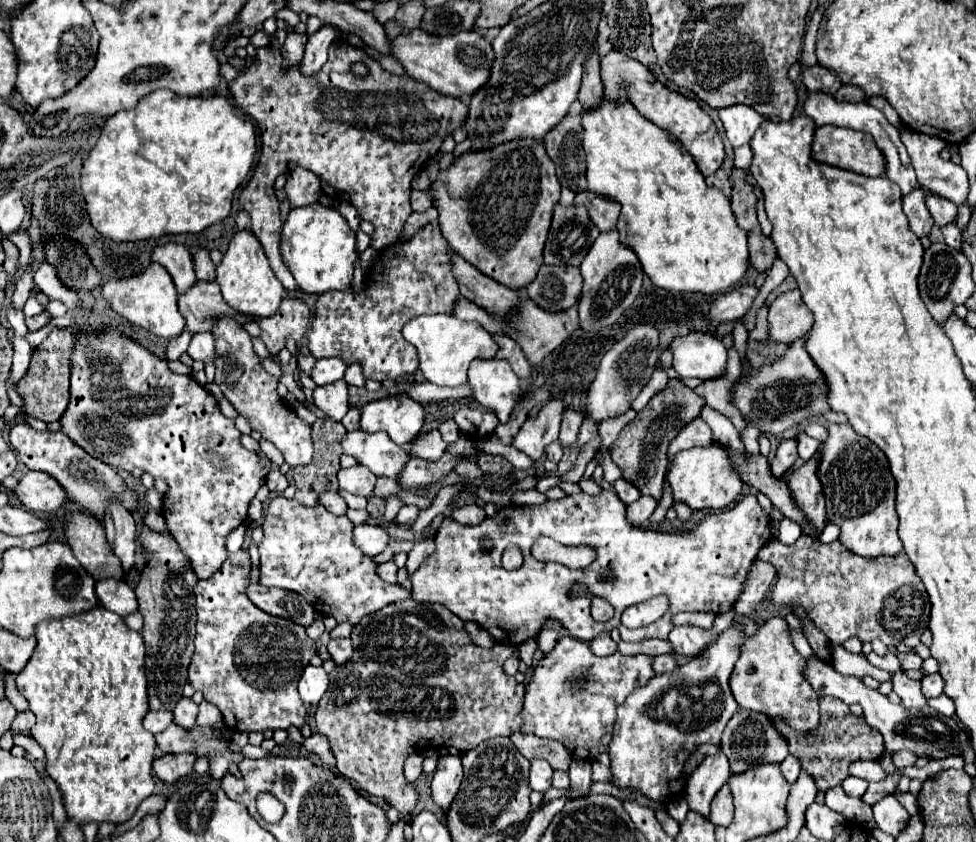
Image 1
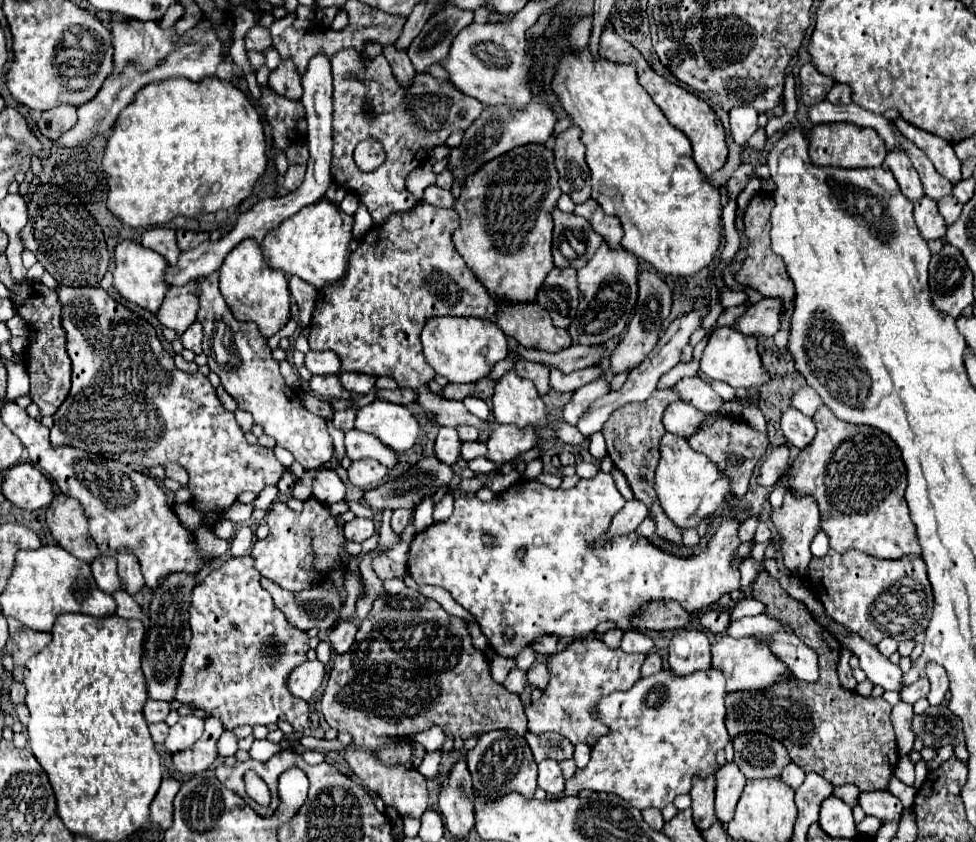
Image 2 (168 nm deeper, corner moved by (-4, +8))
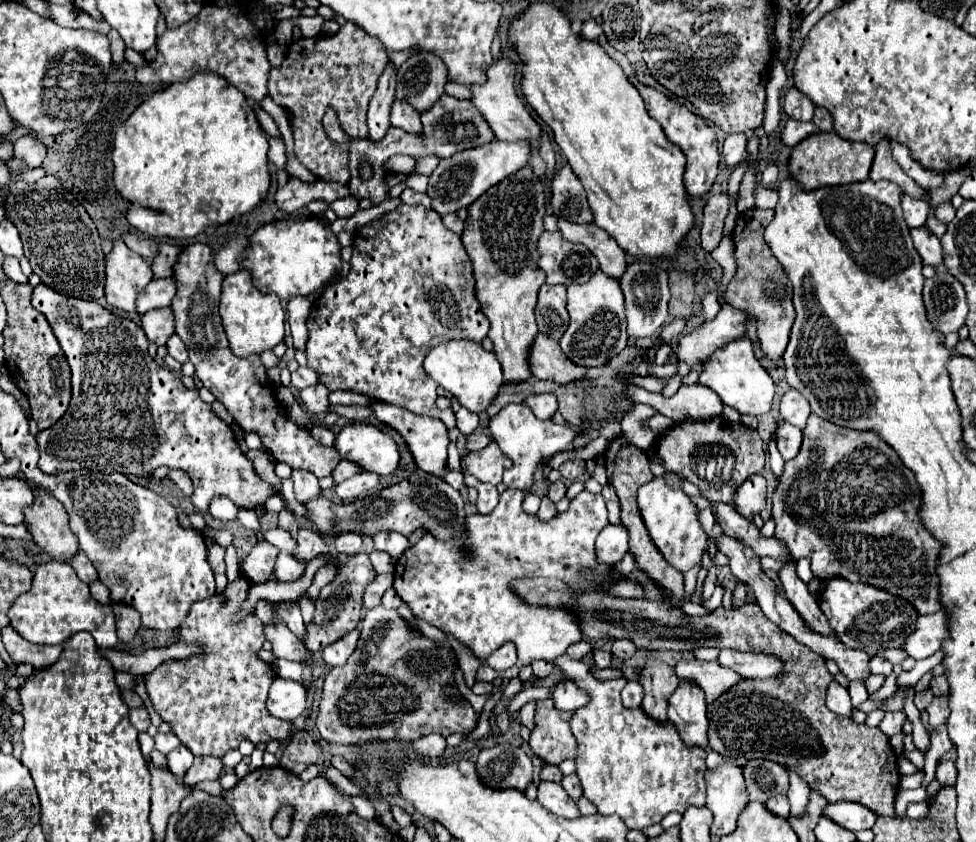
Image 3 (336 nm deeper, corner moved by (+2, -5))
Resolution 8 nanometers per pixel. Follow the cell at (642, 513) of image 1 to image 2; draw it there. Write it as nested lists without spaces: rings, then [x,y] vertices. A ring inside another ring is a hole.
[[[628,501],[622,511],[618,511],[614,515],[614,521],[610,523],[610,529],[608,533],[612,535],[626,535],[626,533],[632,533],[636,531],[636,527],[648,517],[648,509],[646,505],[642,505],[640,501]]]

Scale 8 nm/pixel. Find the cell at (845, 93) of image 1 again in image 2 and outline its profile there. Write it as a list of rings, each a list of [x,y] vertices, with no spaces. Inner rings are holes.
[[[836,83],[836,85],[828,91],[826,99],[828,99],[830,103],[834,103],[834,105],[848,105],[848,103],[852,103],[850,89],[848,89],[846,85],[842,85],[842,83]]]

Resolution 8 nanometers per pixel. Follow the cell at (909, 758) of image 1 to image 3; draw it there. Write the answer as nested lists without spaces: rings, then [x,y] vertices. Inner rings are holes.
[[[948,696],[934,698],[926,710],[928,710],[928,714],[930,714],[930,720],[928,720],[930,728],[938,728],[940,724],[944,724],[944,720],[946,720],[948,714],[950,714],[950,710],[948,710]]]

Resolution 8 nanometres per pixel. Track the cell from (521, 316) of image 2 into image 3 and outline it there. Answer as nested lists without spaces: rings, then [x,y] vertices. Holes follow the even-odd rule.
[[[538,334],[528,352],[528,366],[532,376],[538,380],[552,380],[558,384],[566,384],[578,378],[584,378],[586,368],[576,366],[566,354],[560,350],[560,344],[546,334]]]

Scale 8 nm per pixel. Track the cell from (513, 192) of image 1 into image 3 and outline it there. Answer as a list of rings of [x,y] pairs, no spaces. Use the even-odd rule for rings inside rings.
[[[524,166],[494,184],[468,206],[468,222],[478,222],[478,226],[464,226],[462,244],[472,262],[476,298],[490,320],[488,338],[494,342],[494,354],[502,364],[504,382],[530,378],[526,362],[528,346],[538,334],[534,306],[538,290],[546,282],[546,274],[538,266],[538,238],[544,232],[544,214],[546,190],[542,180],[534,176],[532,166]]]

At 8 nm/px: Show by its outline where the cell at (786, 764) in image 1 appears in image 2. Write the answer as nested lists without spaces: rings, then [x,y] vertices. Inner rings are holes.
[[[790,763],[790,765],[782,771],[780,779],[786,781],[786,785],[790,785],[792,789],[798,789],[798,787],[802,785],[802,781],[804,781],[804,775],[806,775],[806,773],[804,773],[796,763]]]

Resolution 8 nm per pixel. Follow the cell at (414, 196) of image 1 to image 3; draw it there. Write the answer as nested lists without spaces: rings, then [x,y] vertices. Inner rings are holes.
[[[446,214],[446,216],[442,216],[442,222],[444,222],[444,226],[446,226],[448,230],[452,230],[452,232],[456,232],[456,234],[462,234],[464,222],[462,222],[456,214]]]

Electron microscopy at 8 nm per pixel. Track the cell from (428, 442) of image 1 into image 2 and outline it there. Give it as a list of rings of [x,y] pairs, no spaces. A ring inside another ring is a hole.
[[[440,427],[436,437],[436,457],[446,465],[456,465],[460,457],[460,437],[458,431],[452,427]]]

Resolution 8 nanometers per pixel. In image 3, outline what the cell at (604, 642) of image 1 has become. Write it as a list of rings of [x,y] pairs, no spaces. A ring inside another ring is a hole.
[[[614,640],[614,644],[612,644],[612,654],[616,658],[624,660],[624,658],[630,658],[634,652],[636,652],[636,646],[628,640]]]

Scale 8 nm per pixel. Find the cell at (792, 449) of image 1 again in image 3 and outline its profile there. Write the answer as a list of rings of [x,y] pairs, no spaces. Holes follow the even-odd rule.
[[[760,474],[750,476],[740,486],[740,490],[736,492],[736,498],[734,498],[736,510],[742,516],[752,518],[752,514],[760,512],[766,506],[766,490],[768,490],[768,484],[766,484],[766,480]]]

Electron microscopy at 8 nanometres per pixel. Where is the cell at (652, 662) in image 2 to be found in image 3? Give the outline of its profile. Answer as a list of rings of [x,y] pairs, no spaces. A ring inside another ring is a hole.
[[[630,680],[624,690],[622,690],[622,702],[626,708],[636,708],[642,704],[644,698],[644,688],[640,686],[638,680]]]

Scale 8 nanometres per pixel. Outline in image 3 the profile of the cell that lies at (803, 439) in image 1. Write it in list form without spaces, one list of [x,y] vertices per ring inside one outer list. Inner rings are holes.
[[[780,422],[776,428],[776,444],[784,460],[796,458],[802,446],[802,430],[796,426],[790,426],[788,422]]]

